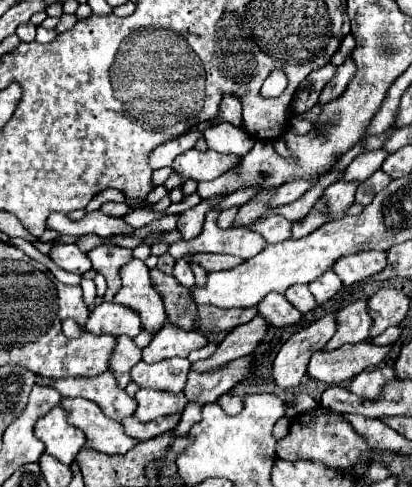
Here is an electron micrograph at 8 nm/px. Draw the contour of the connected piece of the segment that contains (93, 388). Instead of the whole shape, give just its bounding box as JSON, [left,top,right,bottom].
[37,371,137,419]

